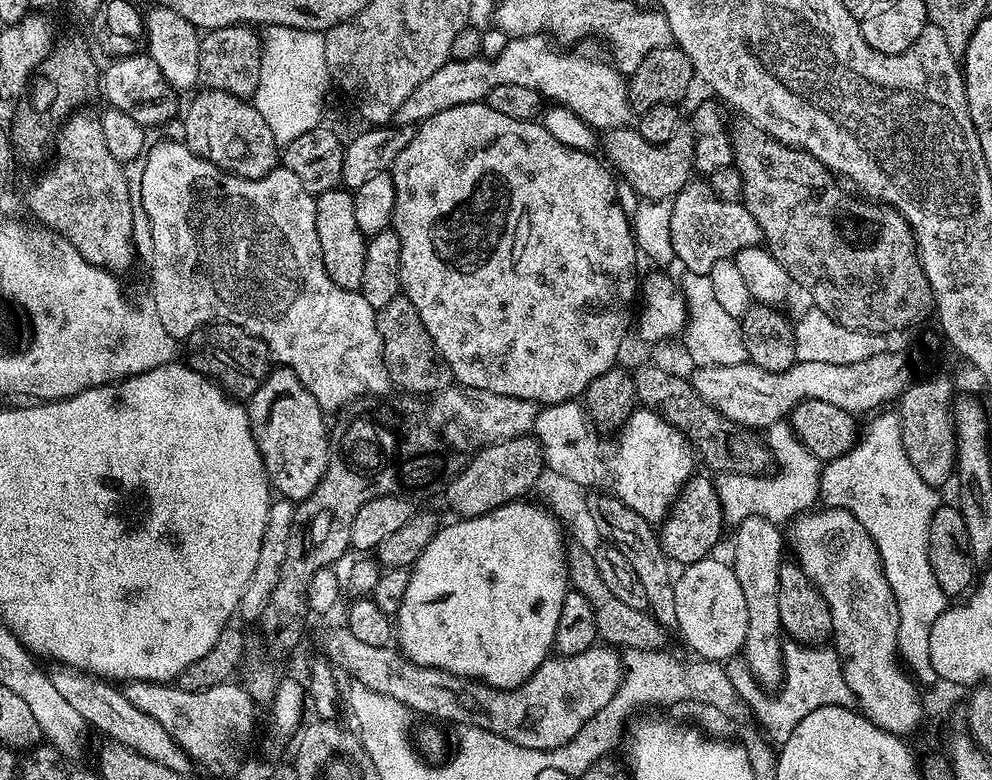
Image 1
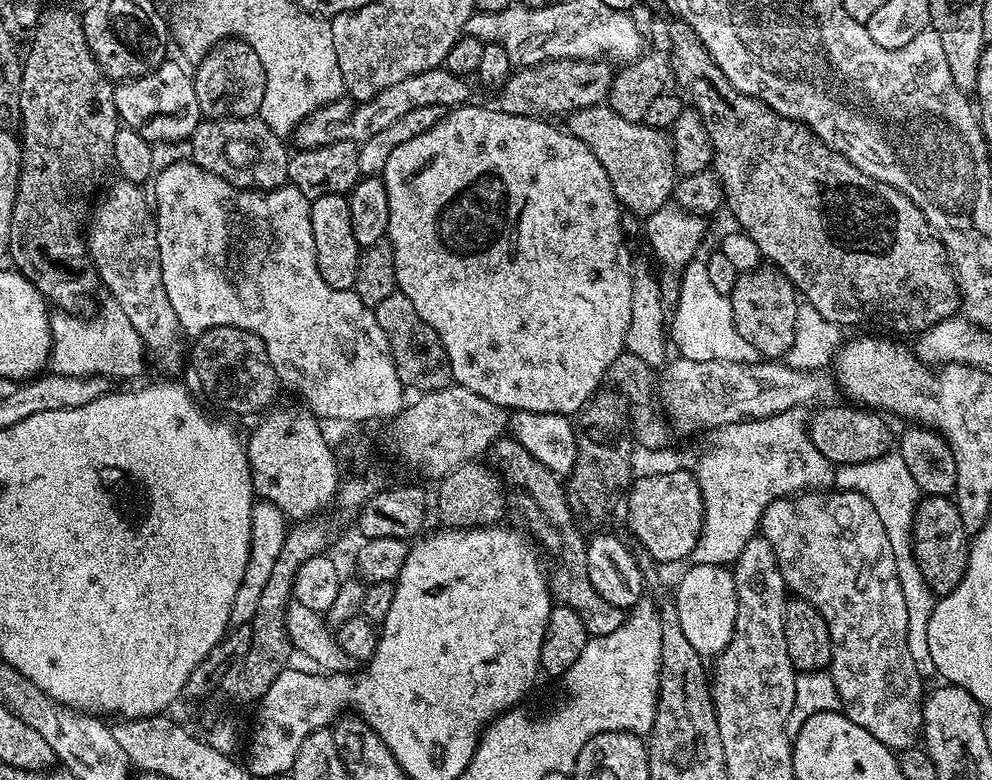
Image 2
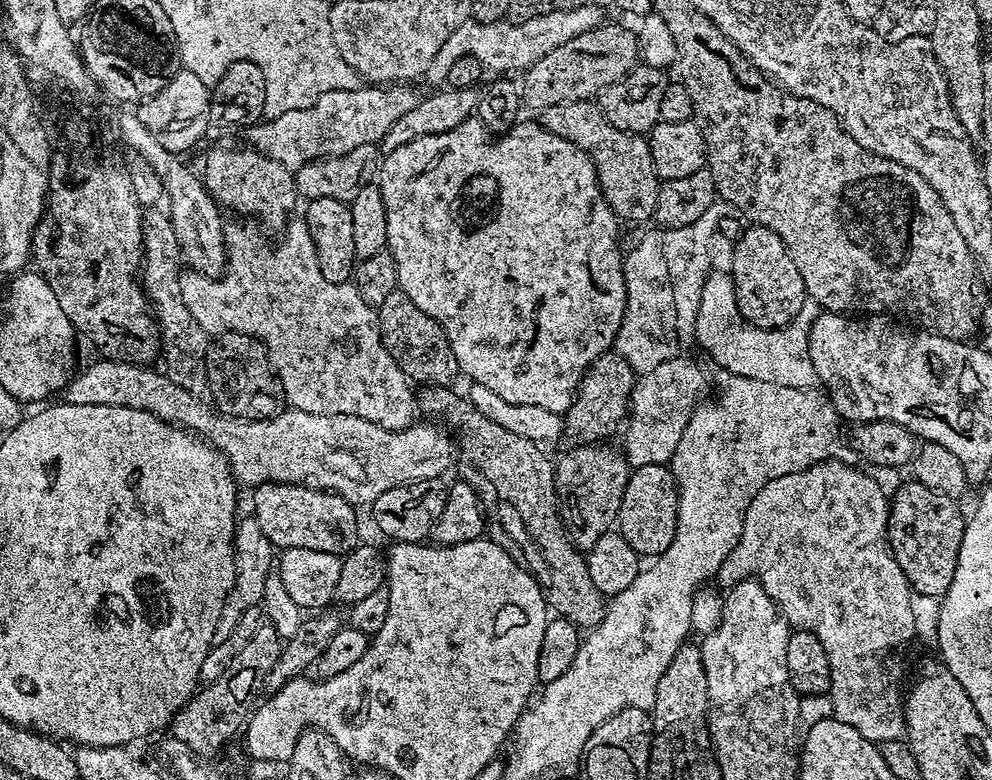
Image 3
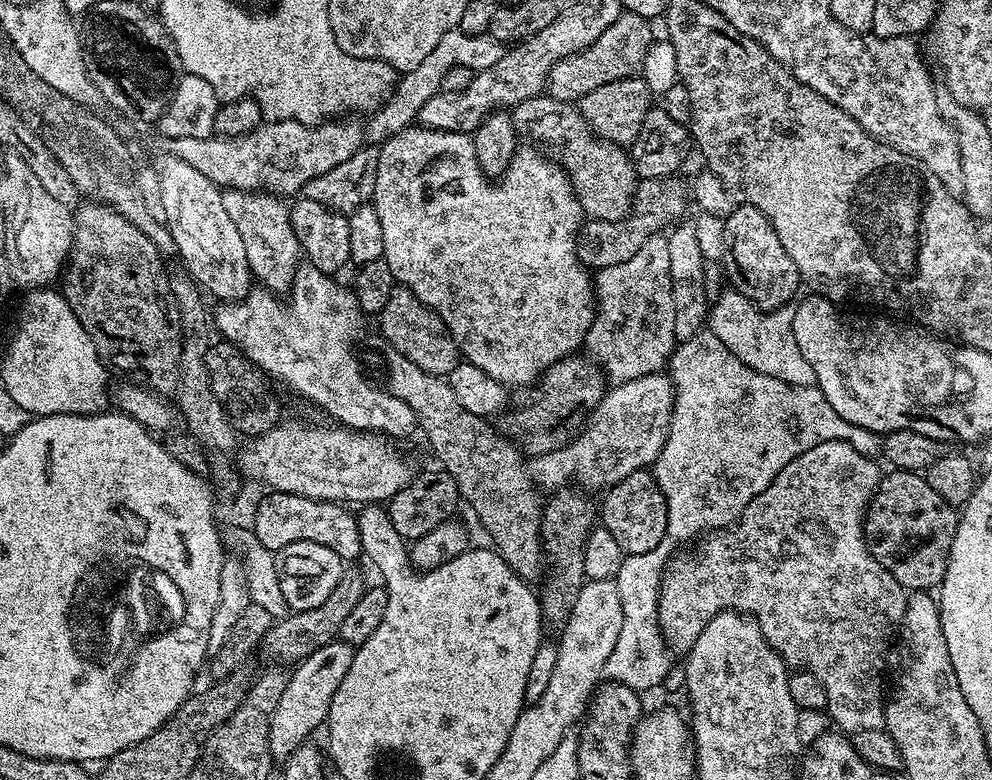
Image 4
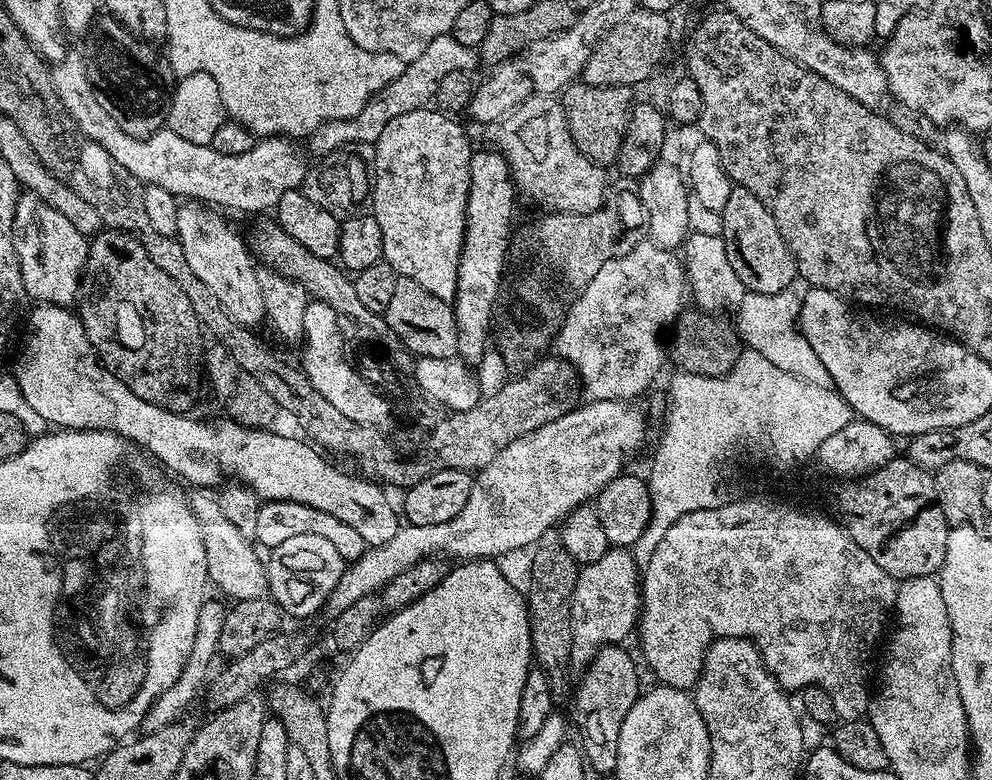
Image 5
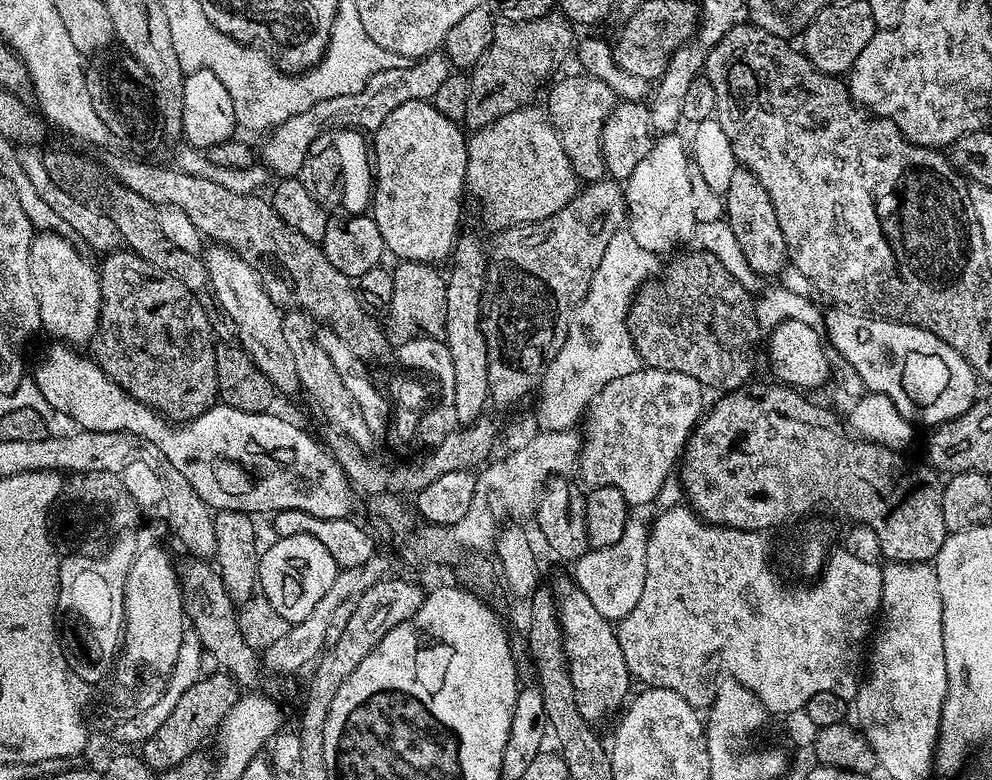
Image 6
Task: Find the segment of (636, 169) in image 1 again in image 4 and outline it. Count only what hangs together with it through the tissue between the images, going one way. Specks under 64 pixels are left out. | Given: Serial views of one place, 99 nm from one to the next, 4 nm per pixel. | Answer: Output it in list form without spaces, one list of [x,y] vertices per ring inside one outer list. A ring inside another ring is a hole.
[[[541,94],[517,104],[515,108],[511,109],[511,113],[517,133],[532,132],[533,138],[537,140],[533,141],[541,149],[547,150],[552,159],[567,172],[568,181],[572,184],[572,191],[576,193],[585,217],[606,222],[618,222],[630,215],[638,191],[638,177],[636,168],[632,164],[631,155],[621,145],[611,144],[600,139],[599,136],[595,136],[592,127],[588,125],[586,118],[582,118],[580,109],[575,103]]]

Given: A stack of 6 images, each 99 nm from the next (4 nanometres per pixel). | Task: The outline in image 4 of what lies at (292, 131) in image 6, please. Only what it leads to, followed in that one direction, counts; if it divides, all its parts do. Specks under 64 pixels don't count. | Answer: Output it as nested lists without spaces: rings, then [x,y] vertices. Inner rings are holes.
[[[454,27],[446,34],[442,34],[442,42],[422,58],[422,66],[414,66],[412,72],[403,73],[397,79],[396,89],[392,95],[375,109],[366,120],[366,140],[369,145],[376,146],[385,140],[389,140],[394,134],[402,130],[413,127],[417,123],[416,115],[418,110],[428,99],[434,98],[442,86],[442,77],[448,71],[454,70],[454,66],[466,66],[473,74],[482,70],[490,70],[494,62],[498,62],[504,57],[505,45],[487,34],[475,36],[461,32],[459,27]]]

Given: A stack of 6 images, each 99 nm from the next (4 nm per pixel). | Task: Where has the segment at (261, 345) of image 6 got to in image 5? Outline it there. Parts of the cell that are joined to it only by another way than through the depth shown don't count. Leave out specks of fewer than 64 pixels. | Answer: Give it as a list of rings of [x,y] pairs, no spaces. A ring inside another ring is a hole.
[[[203,202],[181,203],[175,239],[182,246],[182,254],[186,254],[186,262],[190,262],[194,274],[198,274],[198,282],[206,282],[214,298],[222,302],[222,310],[230,314],[234,323],[245,330],[252,330],[256,328],[255,324],[263,325],[266,320],[262,289],[258,287],[257,265],[246,240],[218,215]]]

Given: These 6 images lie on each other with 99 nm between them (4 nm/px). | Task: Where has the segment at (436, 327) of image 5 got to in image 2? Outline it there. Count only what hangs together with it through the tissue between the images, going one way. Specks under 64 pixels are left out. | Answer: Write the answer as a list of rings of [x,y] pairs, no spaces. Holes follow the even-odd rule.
[[[396,291],[378,302],[374,309],[378,318],[378,326],[386,334],[392,347],[392,357],[398,370],[398,378],[405,389],[416,391],[416,394],[433,392],[449,387],[453,383],[452,367],[448,361],[446,350],[438,338],[438,334],[426,322],[422,322],[422,314],[414,310],[414,302],[406,298],[406,294]]]

